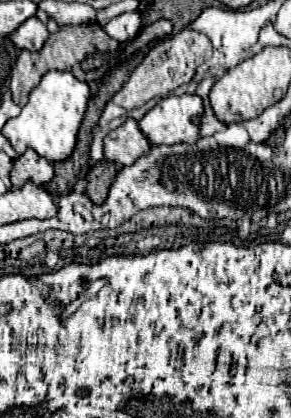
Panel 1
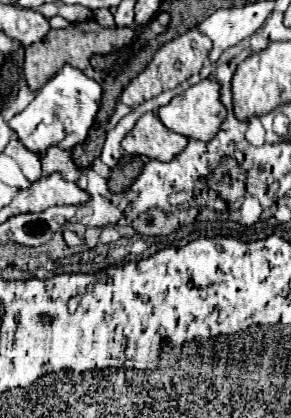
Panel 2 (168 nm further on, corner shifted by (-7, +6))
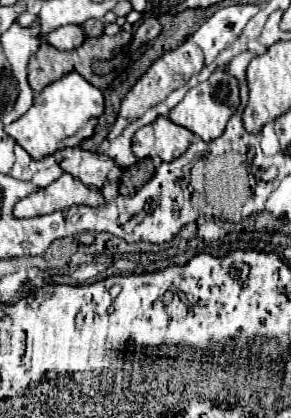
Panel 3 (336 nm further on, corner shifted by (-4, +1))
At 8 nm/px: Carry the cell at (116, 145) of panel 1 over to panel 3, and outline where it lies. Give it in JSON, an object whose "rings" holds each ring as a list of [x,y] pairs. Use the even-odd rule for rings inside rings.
{"rings":[[[157,117],[133,135],[131,151],[137,159],[159,157],[161,161],[173,161],[187,151],[191,139],[193,133],[189,129],[171,123],[167,117]]]}

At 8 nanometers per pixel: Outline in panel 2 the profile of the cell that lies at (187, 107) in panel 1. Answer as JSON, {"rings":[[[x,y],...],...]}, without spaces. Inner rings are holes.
{"rings":[[[206,78],[206,80],[190,86],[186,92],[172,98],[170,104],[162,106],[158,116],[160,116],[162,124],[168,126],[174,132],[180,132],[180,134],[184,134],[188,138],[196,138],[196,140],[204,140],[204,142],[212,140],[214,134],[218,132],[220,124],[226,118],[226,108],[224,108],[224,104],[220,100],[220,84],[218,84],[218,80]]]}

